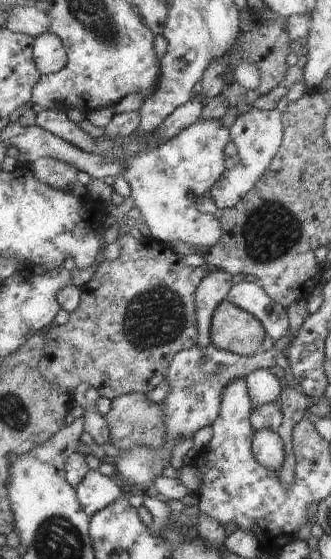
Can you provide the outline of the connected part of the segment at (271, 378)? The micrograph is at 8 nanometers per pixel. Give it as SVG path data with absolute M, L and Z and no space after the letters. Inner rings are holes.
M256 370L245 377L249 401L253 408L279 403L282 387L277 377L268 370Z

